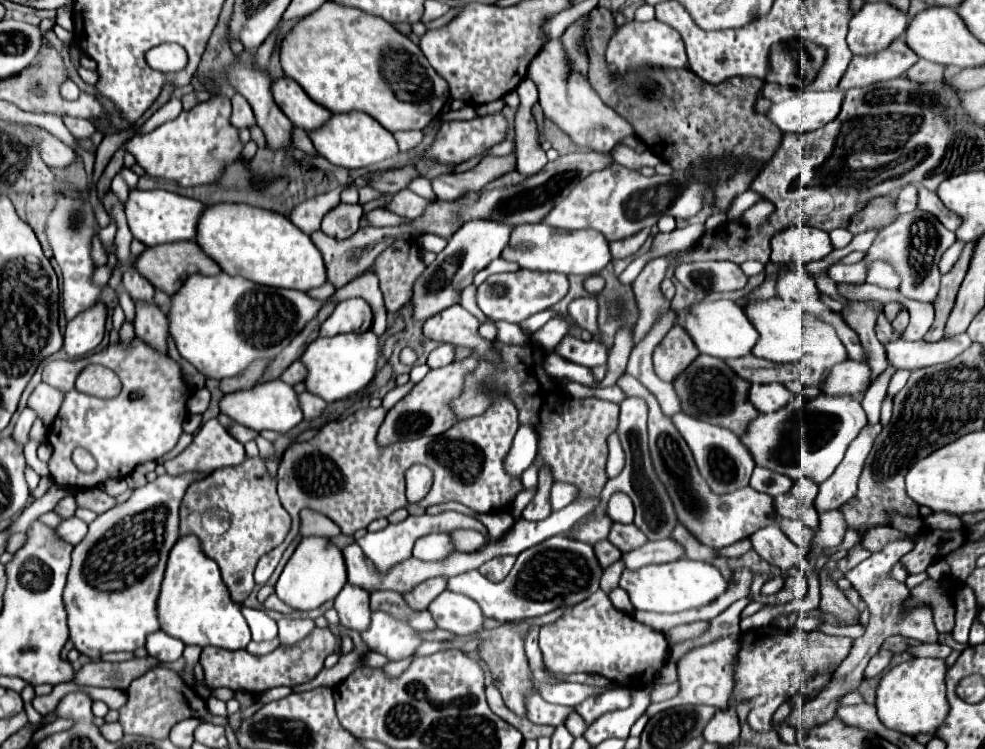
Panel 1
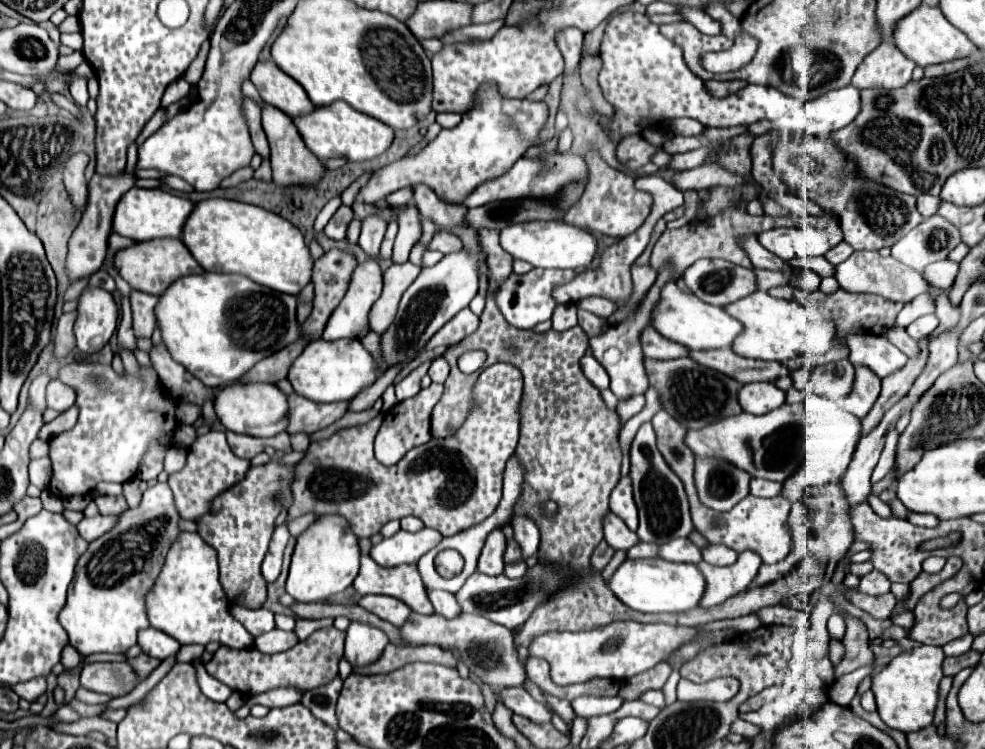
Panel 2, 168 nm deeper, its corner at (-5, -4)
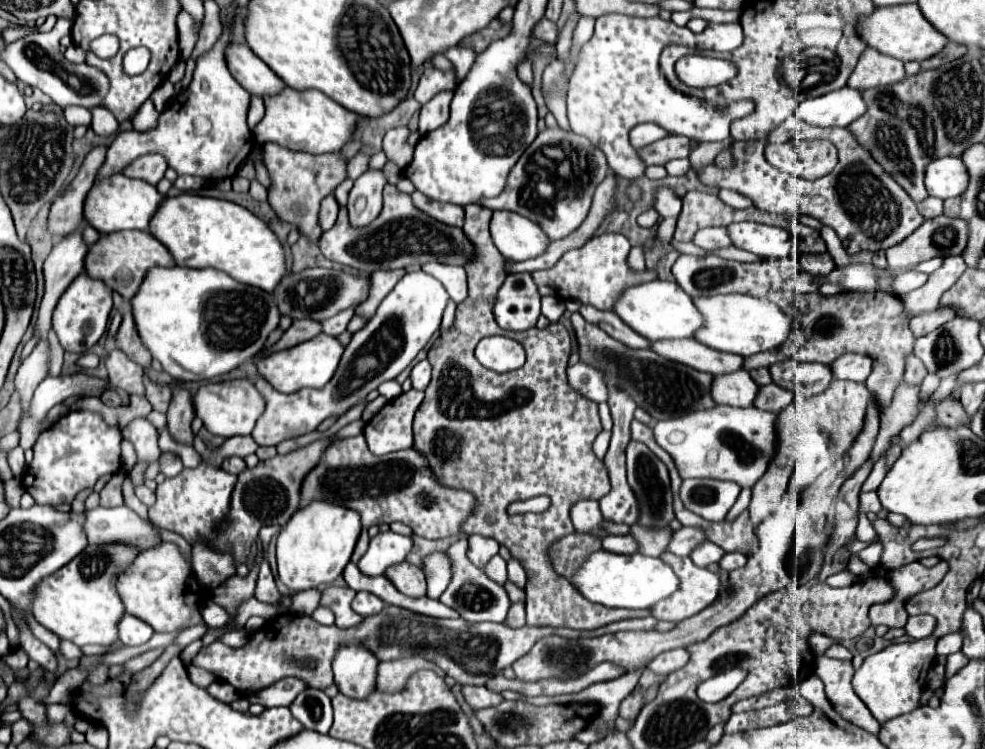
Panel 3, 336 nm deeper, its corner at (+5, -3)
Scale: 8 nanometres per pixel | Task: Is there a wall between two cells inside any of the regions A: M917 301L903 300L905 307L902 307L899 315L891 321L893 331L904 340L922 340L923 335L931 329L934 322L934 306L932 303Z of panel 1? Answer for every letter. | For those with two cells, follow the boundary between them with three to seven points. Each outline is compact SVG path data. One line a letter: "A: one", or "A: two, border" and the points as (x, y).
A: two, border (905, 307), (909, 319), (903, 331), (903, 336)

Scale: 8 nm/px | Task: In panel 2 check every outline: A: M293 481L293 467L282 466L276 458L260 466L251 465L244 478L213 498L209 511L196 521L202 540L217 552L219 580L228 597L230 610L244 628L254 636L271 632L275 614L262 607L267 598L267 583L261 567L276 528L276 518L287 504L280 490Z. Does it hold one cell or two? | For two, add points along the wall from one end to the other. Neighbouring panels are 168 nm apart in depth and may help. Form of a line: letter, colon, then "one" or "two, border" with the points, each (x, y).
A: two, border (230, 604), (239, 604), (246, 608), (261, 607)

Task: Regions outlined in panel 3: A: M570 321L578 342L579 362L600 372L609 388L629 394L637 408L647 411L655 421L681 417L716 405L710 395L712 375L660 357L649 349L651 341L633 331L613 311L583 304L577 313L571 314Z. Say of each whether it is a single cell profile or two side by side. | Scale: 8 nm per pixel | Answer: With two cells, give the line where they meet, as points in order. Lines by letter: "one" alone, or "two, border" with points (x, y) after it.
A: two, border (577, 313), (589, 323), (596, 324), (611, 336), (632, 348), (648, 348)

